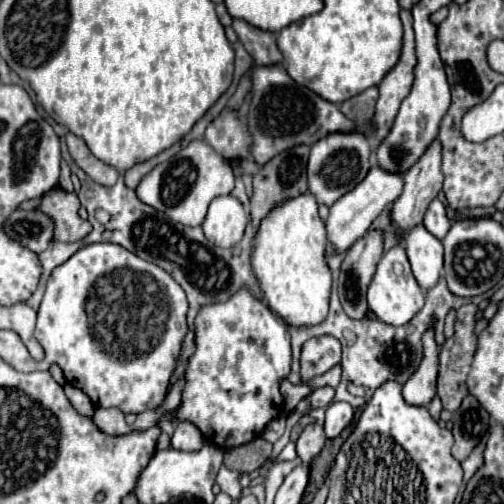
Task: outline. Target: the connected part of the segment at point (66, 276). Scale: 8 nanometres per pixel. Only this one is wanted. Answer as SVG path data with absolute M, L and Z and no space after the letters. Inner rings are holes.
M109 242L81 248L67 264L51 272L35 326L35 338L45 348L43 370L51 364L59 364L65 380L83 390L97 408L115 406L121 408L123 414L141 414L147 408L157 408L161 400L165 400L185 334L187 296L183 288L157 264ZM87 308L91 308L93 320L87 320Z

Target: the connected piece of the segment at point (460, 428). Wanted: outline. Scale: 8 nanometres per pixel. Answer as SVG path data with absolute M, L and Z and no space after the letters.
M469 394L463 400L461 408L453 412L451 420L453 420L453 436L455 436L453 456L461 462L471 454L471 450L487 434L489 416L485 408L481 408L481 404Z

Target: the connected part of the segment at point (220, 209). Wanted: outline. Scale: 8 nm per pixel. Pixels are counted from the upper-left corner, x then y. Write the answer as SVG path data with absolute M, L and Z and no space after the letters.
M219 196L209 204L203 232L219 248L235 246L245 232L247 216L241 202L233 196Z

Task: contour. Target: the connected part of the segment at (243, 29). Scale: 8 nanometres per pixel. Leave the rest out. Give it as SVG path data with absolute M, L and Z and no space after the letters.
M233 20L233 30L257 66L273 66L283 62L273 32L259 30L243 20Z

